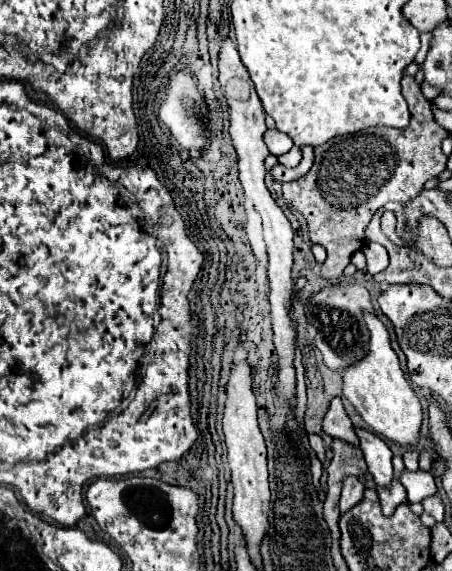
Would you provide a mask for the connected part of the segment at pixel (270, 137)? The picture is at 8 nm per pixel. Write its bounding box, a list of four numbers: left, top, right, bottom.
[265,130,293,156]

